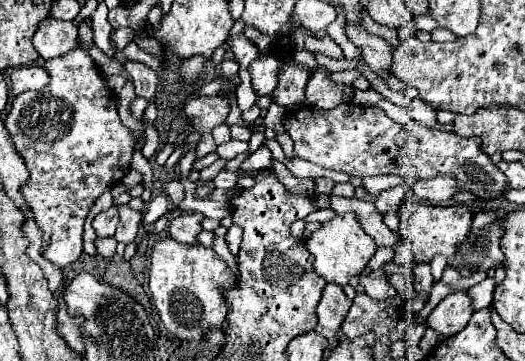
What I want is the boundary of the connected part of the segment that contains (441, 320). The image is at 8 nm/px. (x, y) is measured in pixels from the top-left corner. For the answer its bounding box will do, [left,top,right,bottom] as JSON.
[427,293,471,337]

